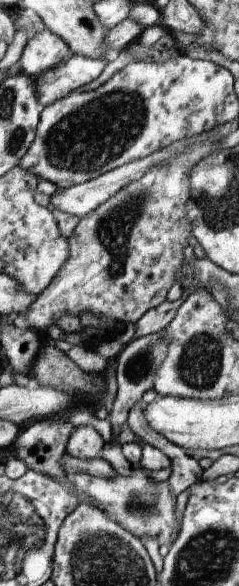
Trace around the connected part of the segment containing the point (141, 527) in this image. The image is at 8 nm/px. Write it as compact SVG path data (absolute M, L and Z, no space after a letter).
M142 467L132 468L130 476L118 474L110 480L89 475L85 471L72 471L69 475L81 491L91 495L97 501L97 505L107 512L109 519L116 520L125 531L139 539L145 535L157 538L160 545L172 541L175 536L177 539L180 529L175 514L176 498L170 490L168 481L157 483L147 476L145 468Z

